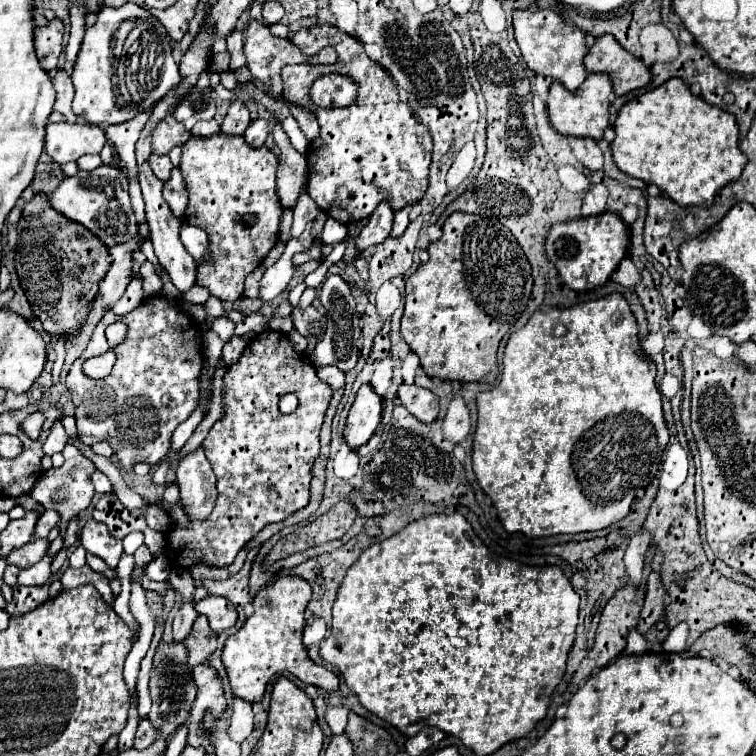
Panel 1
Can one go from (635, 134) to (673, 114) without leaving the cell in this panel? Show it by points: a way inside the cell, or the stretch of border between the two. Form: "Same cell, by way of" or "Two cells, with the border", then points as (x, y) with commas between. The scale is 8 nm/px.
Same cell, by way of (660, 138)

